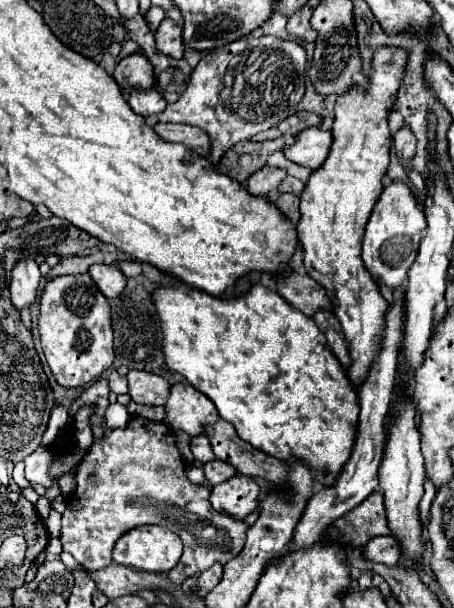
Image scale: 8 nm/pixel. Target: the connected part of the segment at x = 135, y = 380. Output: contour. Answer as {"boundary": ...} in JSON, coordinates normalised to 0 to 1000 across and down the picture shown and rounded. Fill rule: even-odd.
{"boundary":[[[282,610],[282,637],[286,653],[317,666],[361,666],[374,646],[374,630],[326,610]]]}

